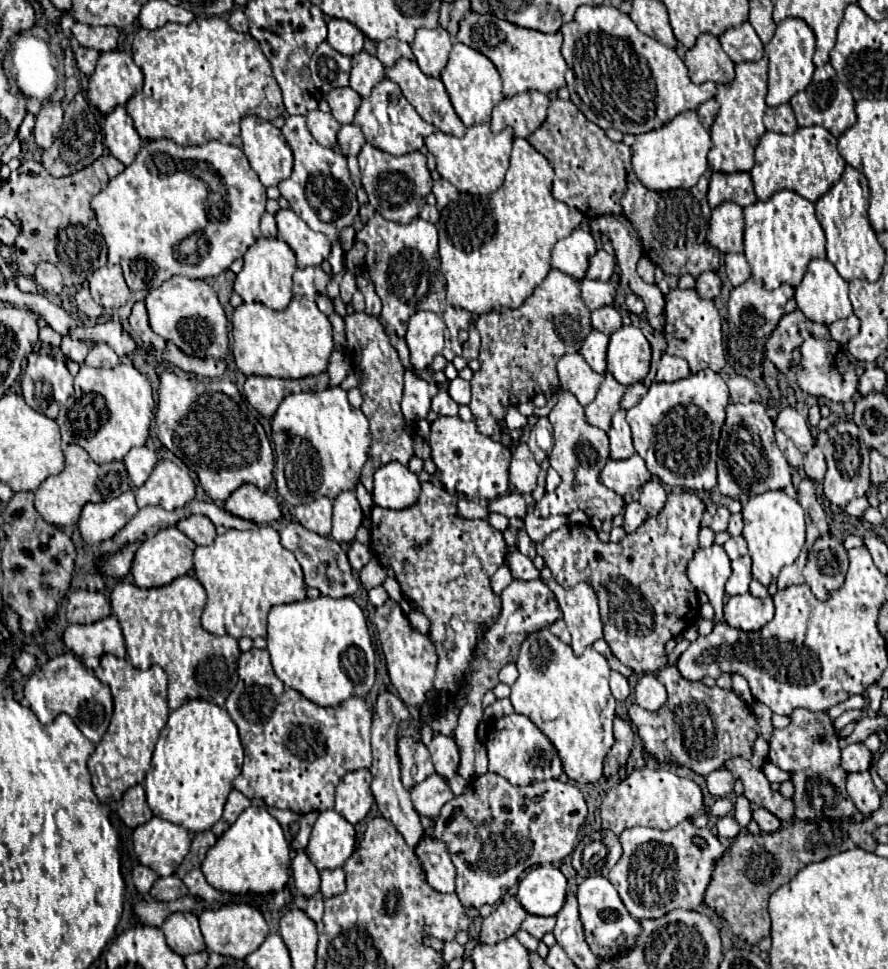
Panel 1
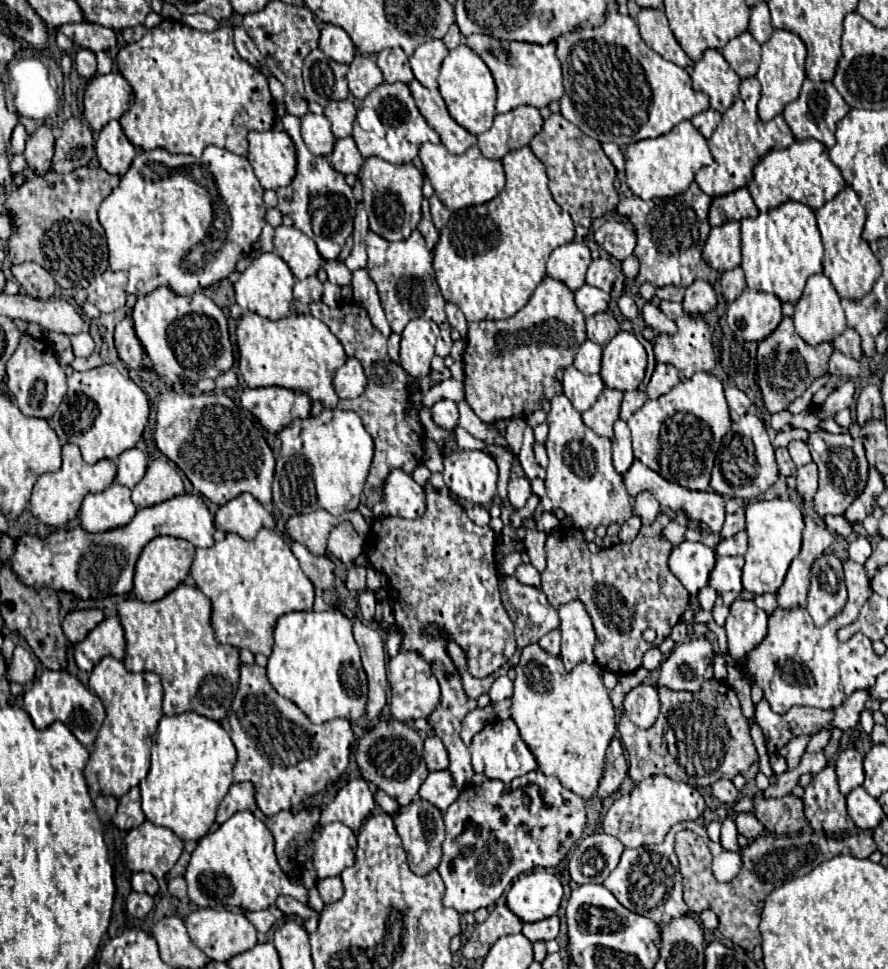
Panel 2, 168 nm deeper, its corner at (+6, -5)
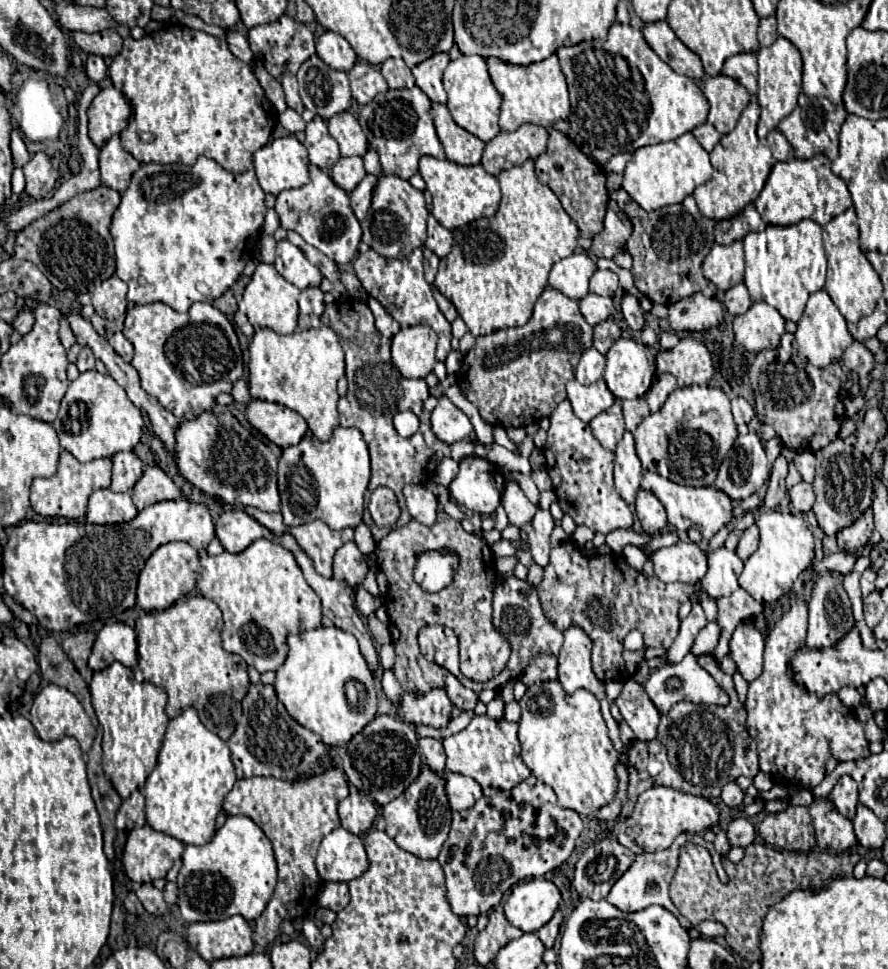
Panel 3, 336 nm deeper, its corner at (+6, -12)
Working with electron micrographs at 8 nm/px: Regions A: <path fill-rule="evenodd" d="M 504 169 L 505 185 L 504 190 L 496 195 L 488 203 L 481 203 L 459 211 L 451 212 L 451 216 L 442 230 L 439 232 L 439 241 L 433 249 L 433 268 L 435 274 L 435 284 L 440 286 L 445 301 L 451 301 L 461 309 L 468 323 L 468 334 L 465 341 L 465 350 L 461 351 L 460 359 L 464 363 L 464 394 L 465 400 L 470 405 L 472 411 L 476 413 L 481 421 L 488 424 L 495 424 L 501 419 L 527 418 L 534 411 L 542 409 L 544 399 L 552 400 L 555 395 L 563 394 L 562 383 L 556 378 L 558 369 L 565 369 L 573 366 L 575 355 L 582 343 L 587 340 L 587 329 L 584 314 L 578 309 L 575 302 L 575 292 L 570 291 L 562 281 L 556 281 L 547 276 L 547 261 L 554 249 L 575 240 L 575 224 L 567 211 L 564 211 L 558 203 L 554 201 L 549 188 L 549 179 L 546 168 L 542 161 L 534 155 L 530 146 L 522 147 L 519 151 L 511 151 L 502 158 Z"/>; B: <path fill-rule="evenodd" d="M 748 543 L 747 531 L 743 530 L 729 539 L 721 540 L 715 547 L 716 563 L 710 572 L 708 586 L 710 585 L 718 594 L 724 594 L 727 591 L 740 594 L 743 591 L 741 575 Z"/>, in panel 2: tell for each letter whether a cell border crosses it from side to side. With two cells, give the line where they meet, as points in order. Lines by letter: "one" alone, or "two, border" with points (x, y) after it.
A: two, border (547, 276), (535, 287), (525, 304), (511, 316), (503, 319), (471, 321), (468, 324)
B: two, border (716, 553), (730, 555), (743, 556)

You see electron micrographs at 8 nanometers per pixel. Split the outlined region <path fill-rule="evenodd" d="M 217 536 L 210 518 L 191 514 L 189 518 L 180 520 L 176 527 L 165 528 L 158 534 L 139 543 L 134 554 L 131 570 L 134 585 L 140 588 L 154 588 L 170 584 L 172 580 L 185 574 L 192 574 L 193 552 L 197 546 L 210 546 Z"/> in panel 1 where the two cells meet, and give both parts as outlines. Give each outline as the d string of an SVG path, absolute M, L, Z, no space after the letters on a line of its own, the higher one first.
M191 514L189 518L178 521L175 528L186 534L197 546L210 546L217 536L210 518L200 514Z
M178 528L160 530L158 534L139 543L134 554L131 570L134 585L140 588L154 588L170 584L172 580L185 574L192 574L193 552L197 545Z

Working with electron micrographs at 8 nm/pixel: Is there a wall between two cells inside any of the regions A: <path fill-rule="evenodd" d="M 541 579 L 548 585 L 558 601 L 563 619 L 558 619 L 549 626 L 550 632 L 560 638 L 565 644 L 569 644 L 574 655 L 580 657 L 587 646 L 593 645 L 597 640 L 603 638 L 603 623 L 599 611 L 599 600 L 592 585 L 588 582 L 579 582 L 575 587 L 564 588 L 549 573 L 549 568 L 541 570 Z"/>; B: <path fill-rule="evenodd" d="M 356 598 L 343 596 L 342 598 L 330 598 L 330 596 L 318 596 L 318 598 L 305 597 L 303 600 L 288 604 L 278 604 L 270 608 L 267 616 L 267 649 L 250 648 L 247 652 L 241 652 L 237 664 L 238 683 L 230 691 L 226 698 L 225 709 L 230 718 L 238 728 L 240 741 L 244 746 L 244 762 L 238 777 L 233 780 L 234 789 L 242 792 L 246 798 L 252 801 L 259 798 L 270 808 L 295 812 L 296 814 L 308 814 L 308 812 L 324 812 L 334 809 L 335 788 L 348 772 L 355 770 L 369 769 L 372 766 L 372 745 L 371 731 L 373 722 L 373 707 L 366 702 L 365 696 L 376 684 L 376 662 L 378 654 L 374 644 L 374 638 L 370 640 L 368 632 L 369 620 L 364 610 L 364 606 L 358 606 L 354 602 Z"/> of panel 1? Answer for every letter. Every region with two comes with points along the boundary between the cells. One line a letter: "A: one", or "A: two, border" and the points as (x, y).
A: two, border (563, 618), (570, 635), (569, 643)
B: two, border (267, 649), (275, 674), (286, 685), (319, 705), (336, 705), (351, 695), (364, 697)

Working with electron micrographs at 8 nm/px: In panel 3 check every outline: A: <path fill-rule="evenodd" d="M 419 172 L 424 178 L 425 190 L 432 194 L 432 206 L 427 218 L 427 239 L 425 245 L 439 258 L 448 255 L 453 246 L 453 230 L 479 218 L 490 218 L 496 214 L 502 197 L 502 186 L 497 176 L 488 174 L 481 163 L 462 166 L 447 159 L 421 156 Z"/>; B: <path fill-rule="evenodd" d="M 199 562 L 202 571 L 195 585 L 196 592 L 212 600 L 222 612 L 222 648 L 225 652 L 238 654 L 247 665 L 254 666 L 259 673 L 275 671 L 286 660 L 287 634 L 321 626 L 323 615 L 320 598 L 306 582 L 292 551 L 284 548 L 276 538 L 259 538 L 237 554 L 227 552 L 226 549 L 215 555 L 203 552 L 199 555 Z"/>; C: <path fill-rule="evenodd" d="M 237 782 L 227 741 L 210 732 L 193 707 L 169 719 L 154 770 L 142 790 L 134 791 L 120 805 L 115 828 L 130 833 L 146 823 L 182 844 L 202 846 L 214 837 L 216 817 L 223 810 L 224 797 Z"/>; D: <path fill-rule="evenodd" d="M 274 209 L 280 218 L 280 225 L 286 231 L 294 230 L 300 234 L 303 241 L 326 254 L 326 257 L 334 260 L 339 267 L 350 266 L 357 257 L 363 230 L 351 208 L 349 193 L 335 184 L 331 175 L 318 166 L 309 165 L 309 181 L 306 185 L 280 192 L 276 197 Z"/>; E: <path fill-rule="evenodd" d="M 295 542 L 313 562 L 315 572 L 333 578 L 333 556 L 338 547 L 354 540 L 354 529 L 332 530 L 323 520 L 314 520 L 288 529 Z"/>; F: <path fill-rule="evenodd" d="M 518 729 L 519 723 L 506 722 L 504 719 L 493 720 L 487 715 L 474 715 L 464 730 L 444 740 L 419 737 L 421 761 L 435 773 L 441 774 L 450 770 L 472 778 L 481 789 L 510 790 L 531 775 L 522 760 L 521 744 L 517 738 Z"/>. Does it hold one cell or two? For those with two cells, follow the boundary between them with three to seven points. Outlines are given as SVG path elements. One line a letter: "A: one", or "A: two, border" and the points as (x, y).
A: two, border (430, 213), (441, 223), (452, 231)
B: one
C: two, border (142, 790), (144, 814), (147, 822)
D: one
E: one
F: two, border (443, 740), (442, 748), (446, 757), (445, 767), (447, 769)

